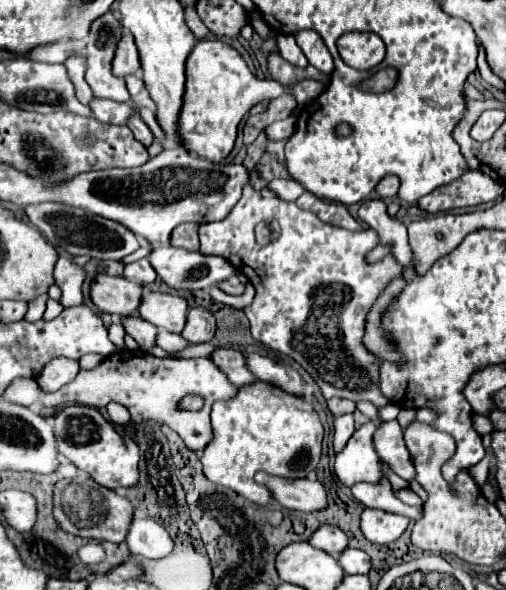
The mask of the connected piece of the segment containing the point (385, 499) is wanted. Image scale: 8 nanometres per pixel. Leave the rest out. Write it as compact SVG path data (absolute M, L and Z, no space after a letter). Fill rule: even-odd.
M382 462L384 466L384 476L380 478L378 484L370 484L370 482L358 482L352 486L352 494L354 498L368 506L368 508L380 508L380 510L386 510L386 512L398 512L398 514L406 514L408 518L412 520L418 520L420 518L420 508L410 508L410 506L404 506L394 494L392 494L392 486L388 482L388 474L390 474L390 468Z

